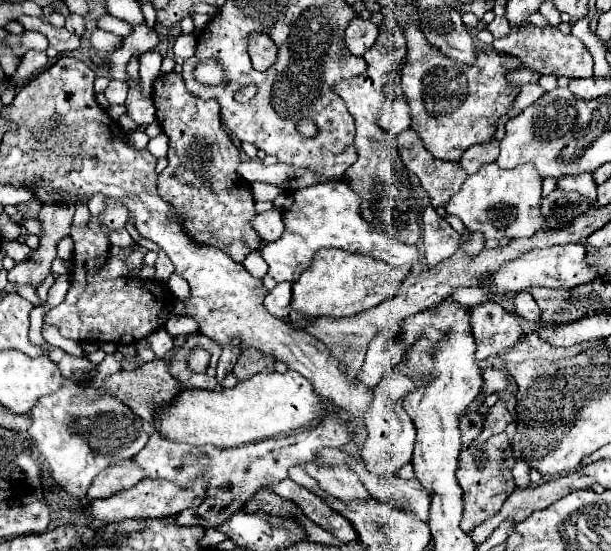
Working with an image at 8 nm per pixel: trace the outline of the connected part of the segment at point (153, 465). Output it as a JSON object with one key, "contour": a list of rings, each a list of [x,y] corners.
{"contour":[[[327,417],[317,427],[311,427],[301,433],[293,433],[291,437],[279,439],[265,439],[251,445],[241,445],[235,449],[219,449],[213,445],[187,445],[187,443],[171,443],[157,431],[151,433],[149,443],[143,447],[141,453],[135,455],[135,463],[143,469],[147,479],[171,479],[181,487],[191,487],[191,481],[197,477],[207,479],[207,497],[195,509],[187,509],[185,513],[177,515],[177,523],[185,527],[201,525],[203,529],[217,527],[233,513],[241,509],[245,501],[249,501],[261,487],[269,483],[277,483],[287,477],[289,467],[305,465],[311,461],[313,453],[321,447],[343,447],[351,441],[351,429],[347,423]]]}

